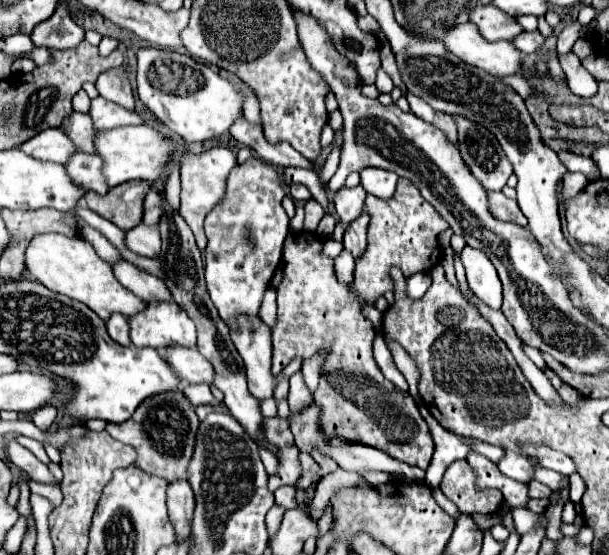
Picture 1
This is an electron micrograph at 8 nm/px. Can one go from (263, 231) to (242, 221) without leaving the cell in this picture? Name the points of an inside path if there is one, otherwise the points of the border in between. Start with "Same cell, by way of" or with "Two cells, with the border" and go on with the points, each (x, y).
Same cell, by way of (254, 218)

